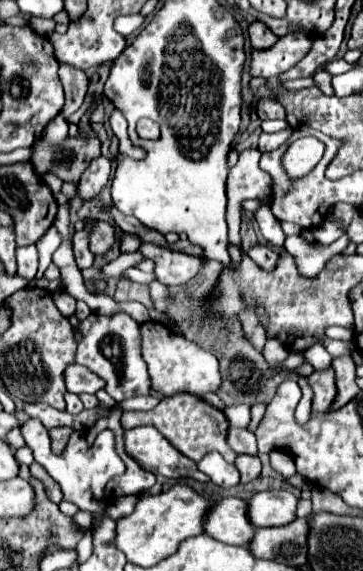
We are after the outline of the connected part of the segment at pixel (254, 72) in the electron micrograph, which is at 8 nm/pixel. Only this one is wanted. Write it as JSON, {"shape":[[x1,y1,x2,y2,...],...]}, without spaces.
{"shape":[[289,33,279,37,279,41,269,49,253,49,251,51,251,77,275,77,287,69,291,69,297,61,305,57,313,43,313,37,305,33]]}

